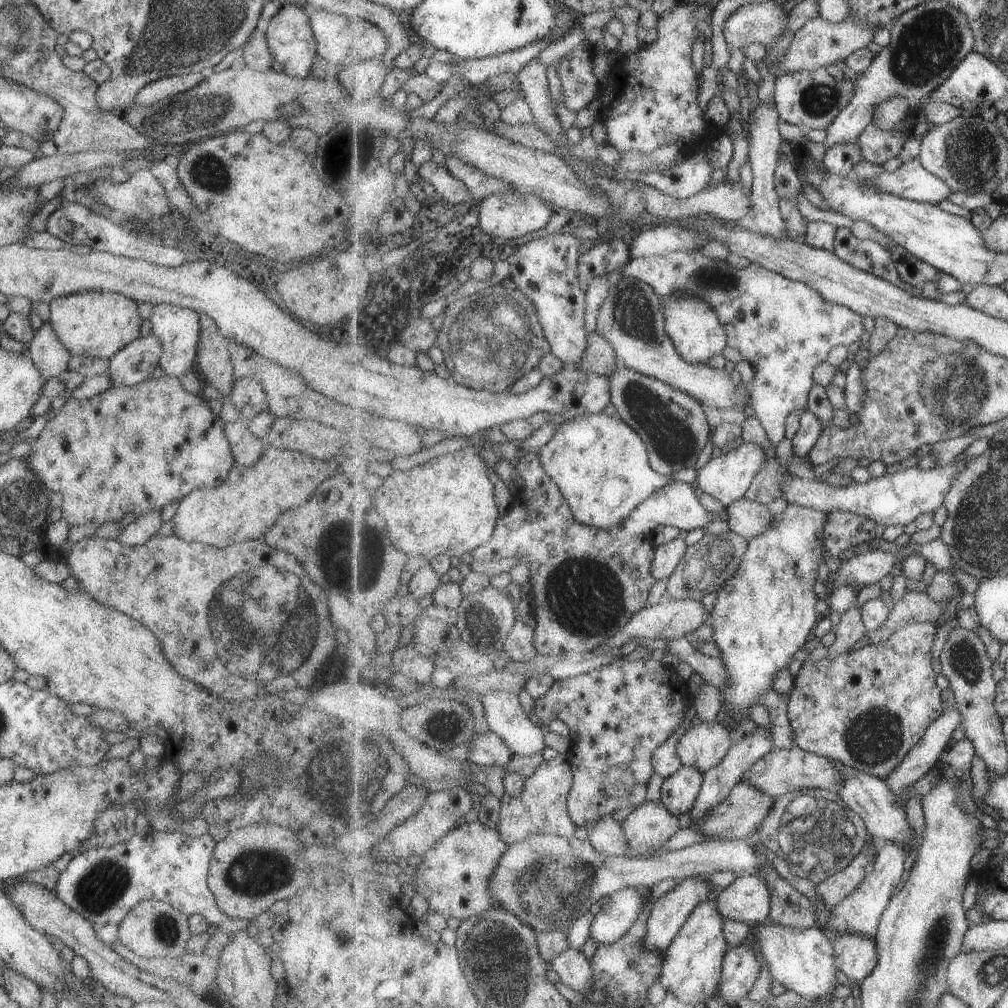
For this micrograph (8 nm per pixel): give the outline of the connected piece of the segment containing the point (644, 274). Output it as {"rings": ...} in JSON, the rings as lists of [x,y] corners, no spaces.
{"rings":[[[676,251],[669,255],[658,255],[639,259],[632,258],[629,265],[624,268],[622,276],[636,277],[655,286],[655,289],[659,291],[659,294],[664,298],[668,298],[670,295],[681,295],[682,293],[685,295],[694,295],[707,300],[712,306],[716,307],[716,310],[719,310],[721,321],[723,322],[723,325],[727,327],[727,331],[729,332],[729,346],[737,349],[740,354],[742,354],[742,359],[748,361],[754,369],[755,376],[751,383],[753,392],[752,407],[756,410],[756,417],[762,422],[762,425],[767,431],[770,441],[774,446],[777,446],[780,442],[784,442],[784,438],[787,438],[787,418],[796,411],[800,412],[802,409],[808,408],[811,390],[817,383],[815,381],[816,367],[828,360],[830,352],[836,348],[837,344],[842,344],[842,346],[848,348],[849,346],[852,346],[854,342],[858,342],[858,340],[866,334],[866,328],[864,328],[864,320],[866,320],[866,317],[863,314],[856,312],[849,306],[830,302],[819,290],[816,290],[816,287],[810,286],[807,282],[792,280],[786,275],[771,271],[769,268],[759,265],[758,263],[750,264],[750,266],[745,269],[738,269],[734,268],[734,266],[732,266],[730,262],[726,262],[726,260],[718,262],[718,260],[708,258],[708,256],[702,256],[702,254],[698,254],[698,252]]]}

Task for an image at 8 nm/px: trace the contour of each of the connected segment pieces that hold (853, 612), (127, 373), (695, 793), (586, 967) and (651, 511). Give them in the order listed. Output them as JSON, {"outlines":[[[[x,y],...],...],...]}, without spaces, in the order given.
{"outlines":[[[[855,604],[841,617],[836,628],[836,641],[829,649],[830,659],[837,659],[846,654],[856,642],[868,634],[867,624],[863,619],[863,606]]],[[[146,335],[129,342],[109,360],[108,375],[113,386],[134,386],[152,378],[163,351],[160,339]]],[[[684,765],[674,776],[665,779],[661,799],[674,814],[686,814],[698,802],[704,781],[703,770],[696,765]]],[[[569,948],[552,962],[552,968],[562,978],[562,982],[582,994],[595,990],[595,972],[591,960],[581,949]]],[[[539,452],[528,453],[525,457],[520,458],[519,465],[516,470],[521,474],[524,480],[524,487],[519,493],[516,493],[511,502],[511,506],[508,509],[506,515],[500,517],[499,524],[496,532],[492,537],[492,540],[488,544],[482,545],[479,549],[476,549],[472,556],[479,561],[499,561],[506,559],[513,559],[514,557],[522,558],[523,562],[528,562],[532,567],[531,582],[535,586],[535,595],[537,596],[536,608],[537,608],[537,635],[535,645],[542,655],[561,655],[562,653],[589,653],[596,651],[601,646],[604,646],[611,638],[614,638],[641,610],[644,610],[648,604],[648,598],[650,598],[650,592],[652,592],[652,586],[656,584],[658,580],[653,571],[656,553],[656,528],[658,526],[672,525],[678,527],[680,530],[696,530],[696,528],[704,528],[708,522],[712,520],[729,520],[729,511],[725,510],[723,518],[721,519],[720,513],[708,512],[702,504],[700,504],[700,498],[696,496],[696,489],[692,483],[686,483],[684,481],[674,481],[667,484],[659,492],[654,493],[647,501],[644,501],[637,509],[633,510],[633,513],[626,521],[621,525],[615,526],[613,529],[606,530],[598,527],[593,527],[584,523],[581,523],[575,517],[575,511],[571,507],[570,501],[564,496],[563,490],[556,484],[556,481],[548,474],[548,471],[544,468],[541,456]]]]}

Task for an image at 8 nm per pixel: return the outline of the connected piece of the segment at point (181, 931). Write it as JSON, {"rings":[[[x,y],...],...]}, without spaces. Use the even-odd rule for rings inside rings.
{"rings":[[[156,899],[135,904],[119,926],[119,939],[141,957],[176,957],[187,952],[187,942],[192,936],[189,916],[171,904]]]}

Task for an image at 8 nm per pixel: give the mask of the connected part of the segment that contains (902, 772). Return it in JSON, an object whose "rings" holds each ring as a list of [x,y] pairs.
{"rings":[[[959,708],[948,709],[928,729],[922,741],[911,750],[903,764],[887,778],[896,794],[922,780],[930,771],[943,762],[944,756],[954,743],[952,736],[963,726],[964,717]]]}

